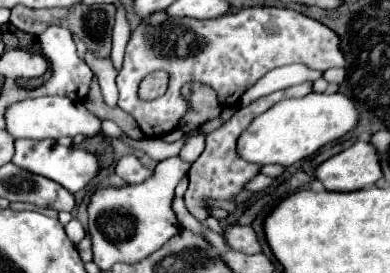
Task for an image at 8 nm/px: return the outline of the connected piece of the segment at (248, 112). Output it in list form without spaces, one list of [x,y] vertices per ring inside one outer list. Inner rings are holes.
[[[305,82],[305,84],[293,86],[293,88],[289,88],[289,90],[279,90],[279,92],[275,92],[275,94],[265,96],[265,98],[259,98],[259,100],[255,100],[253,104],[249,104],[247,108],[237,110],[237,112],[233,114],[233,118],[229,118],[221,128],[217,128],[217,130],[213,130],[213,132],[209,134],[209,140],[207,140],[207,146],[205,146],[203,156],[199,156],[199,158],[193,162],[191,170],[189,170],[189,188],[187,188],[187,192],[185,192],[185,205],[187,210],[189,210],[197,220],[205,222],[205,218],[207,218],[205,202],[207,202],[209,198],[229,200],[229,198],[233,198],[237,192],[241,192],[243,186],[245,186],[253,176],[259,174],[259,168],[261,168],[259,164],[245,162],[245,160],[241,160],[241,158],[237,156],[237,152],[235,152],[235,142],[237,142],[237,138],[239,138],[239,132],[243,132],[243,130],[251,124],[251,120],[253,120],[255,116],[263,114],[265,110],[269,110],[269,108],[271,108],[273,104],[277,104],[279,100],[305,96],[305,94],[309,94],[309,92],[311,92],[311,82]]]

